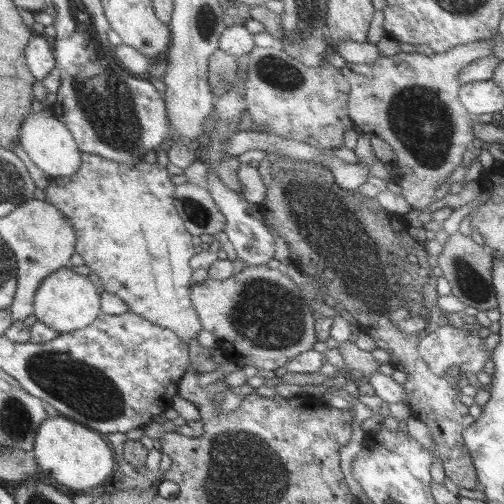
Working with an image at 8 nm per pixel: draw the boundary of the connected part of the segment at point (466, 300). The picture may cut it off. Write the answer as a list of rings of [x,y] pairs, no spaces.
[[[457,231],[443,243],[443,250],[438,255],[438,268],[442,276],[451,286],[451,294],[456,296],[465,306],[472,306],[479,311],[487,311],[497,306],[497,298],[493,287],[493,255],[486,246],[481,246]]]

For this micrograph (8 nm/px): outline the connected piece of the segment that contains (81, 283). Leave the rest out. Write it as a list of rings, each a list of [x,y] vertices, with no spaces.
[[[62,267],[50,273],[50,276],[39,284],[33,302],[33,314],[38,322],[59,334],[86,328],[102,313],[101,294],[96,292],[96,288],[97,284],[92,283],[88,276],[82,276],[81,273]]]

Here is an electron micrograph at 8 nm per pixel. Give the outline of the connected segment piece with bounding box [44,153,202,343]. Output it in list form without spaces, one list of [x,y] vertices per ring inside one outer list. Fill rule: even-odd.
[[[81,153],[80,156],[82,158],[80,169],[69,177],[51,178],[48,186],[44,189],[44,201],[58,208],[58,211],[74,226],[74,233],[76,233],[76,254],[80,254],[84,259],[84,265],[100,278],[98,285],[104,286],[106,292],[120,297],[134,314],[149,320],[152,324],[157,324],[162,328],[171,330],[175,335],[185,340],[185,343],[188,343],[192,338],[197,338],[202,327],[198,318],[198,313],[194,310],[193,304],[191,303],[190,277],[192,276],[193,270],[189,265],[190,259],[195,255],[195,246],[192,244],[190,232],[186,231],[186,226],[182,223],[181,217],[178,215],[176,207],[174,206],[173,194],[175,184],[170,180],[171,174],[160,164],[147,164],[143,159],[140,159],[140,161],[136,163],[116,163],[89,153]]]

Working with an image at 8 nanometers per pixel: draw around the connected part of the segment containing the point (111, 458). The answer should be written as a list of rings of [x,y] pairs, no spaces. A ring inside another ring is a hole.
[[[62,416],[47,418],[39,424],[32,453],[47,480],[72,494],[107,484],[116,468],[116,454],[103,434]]]

